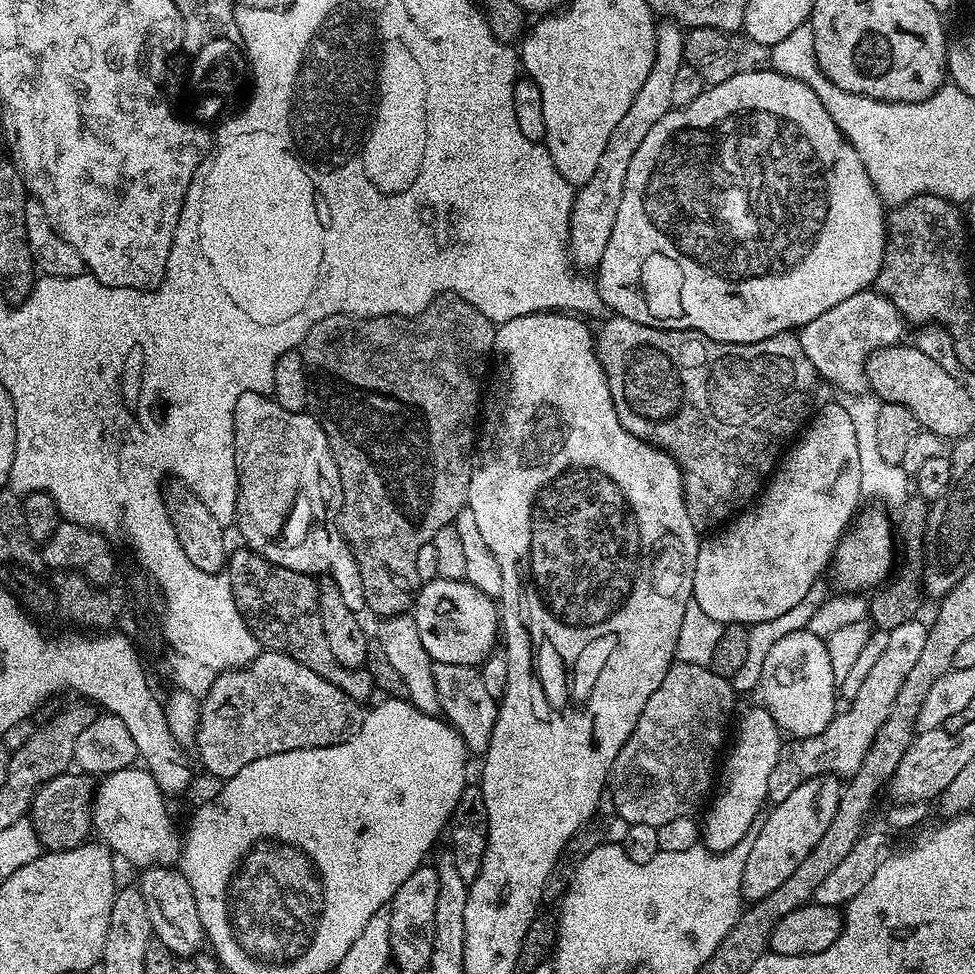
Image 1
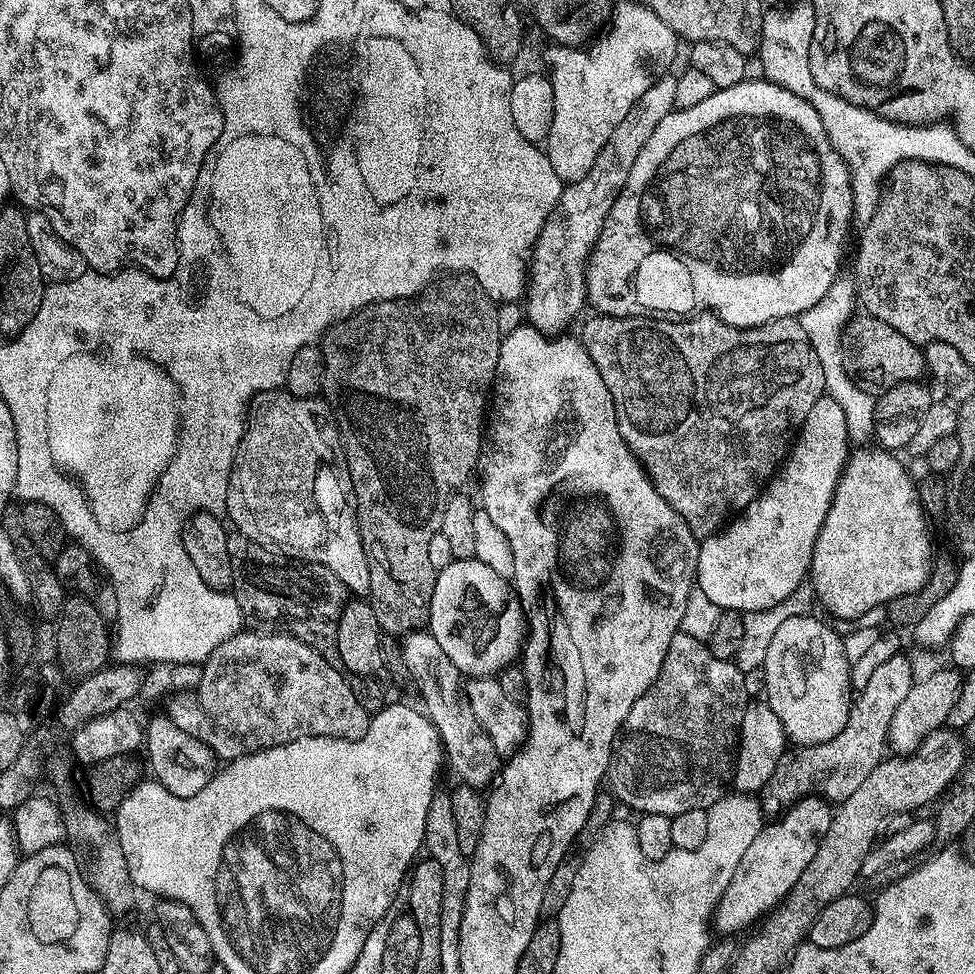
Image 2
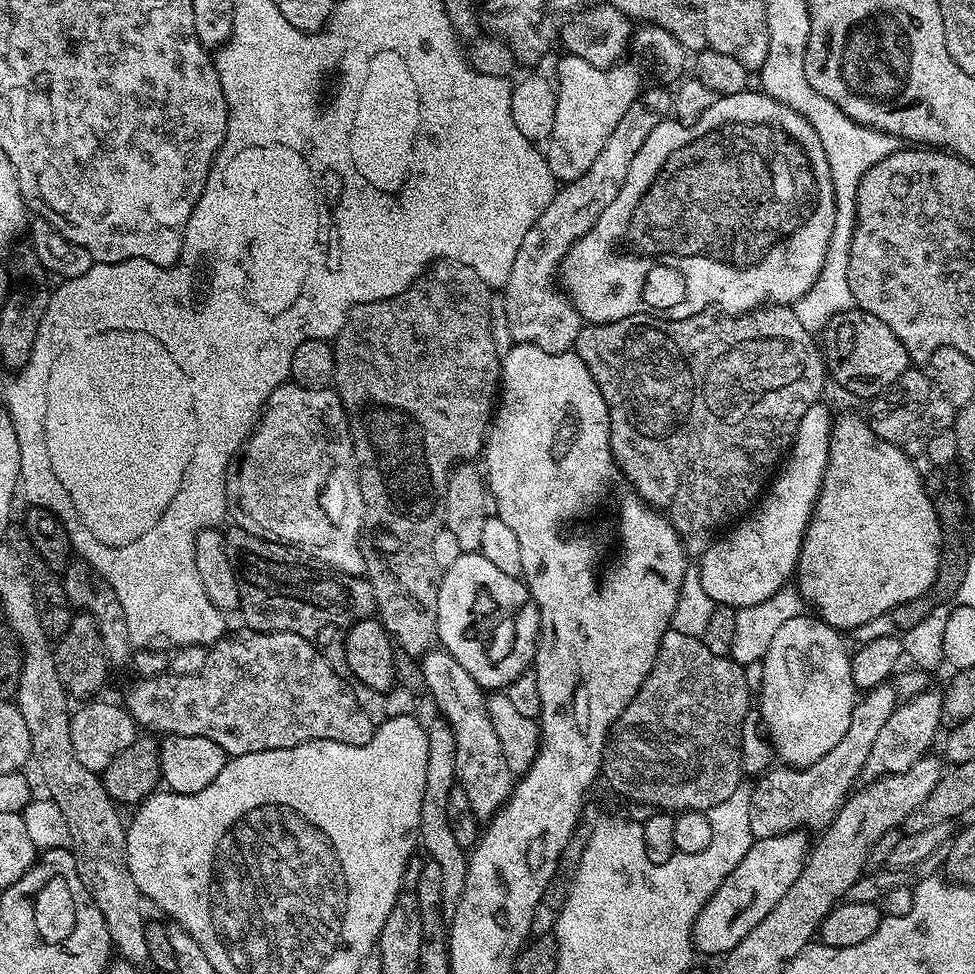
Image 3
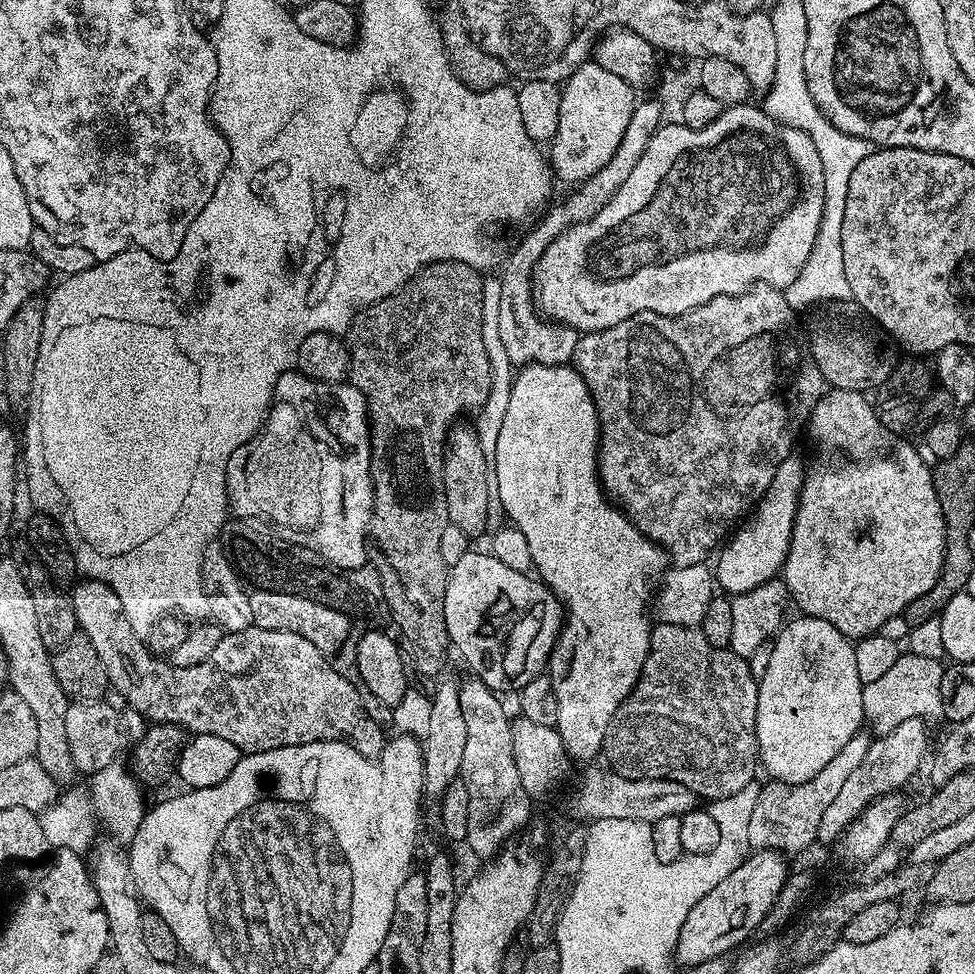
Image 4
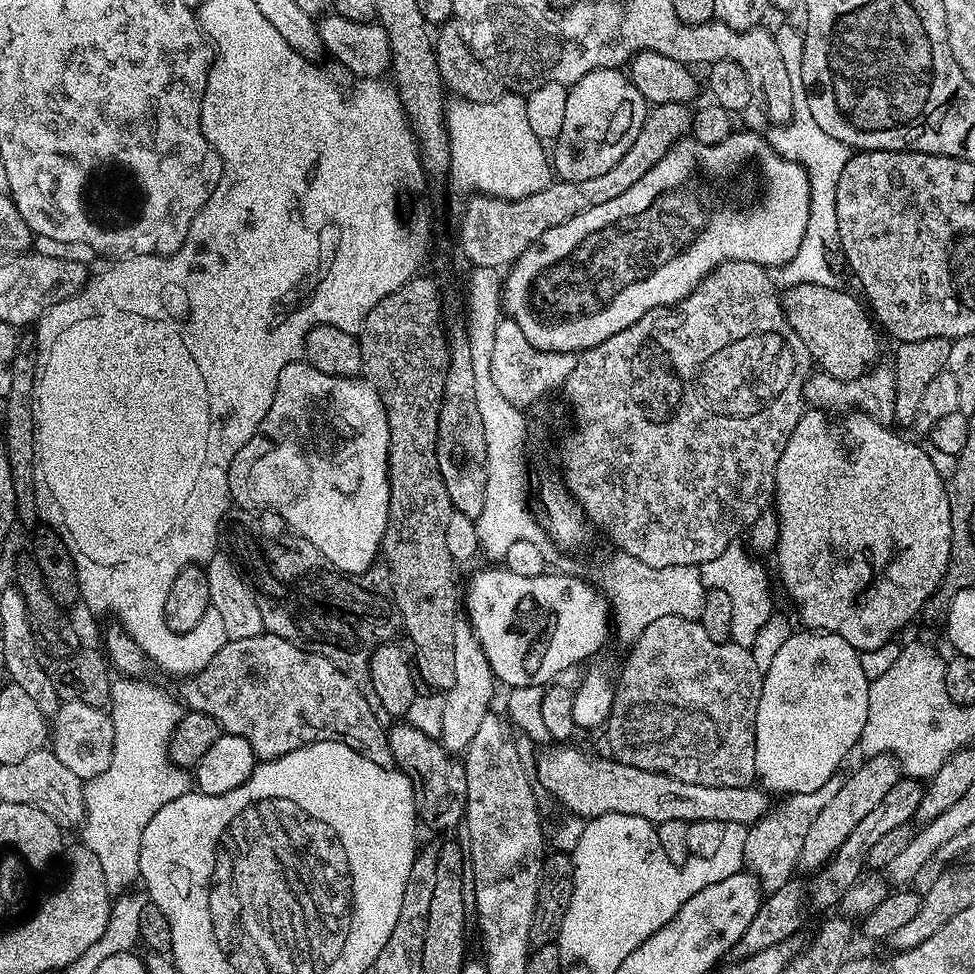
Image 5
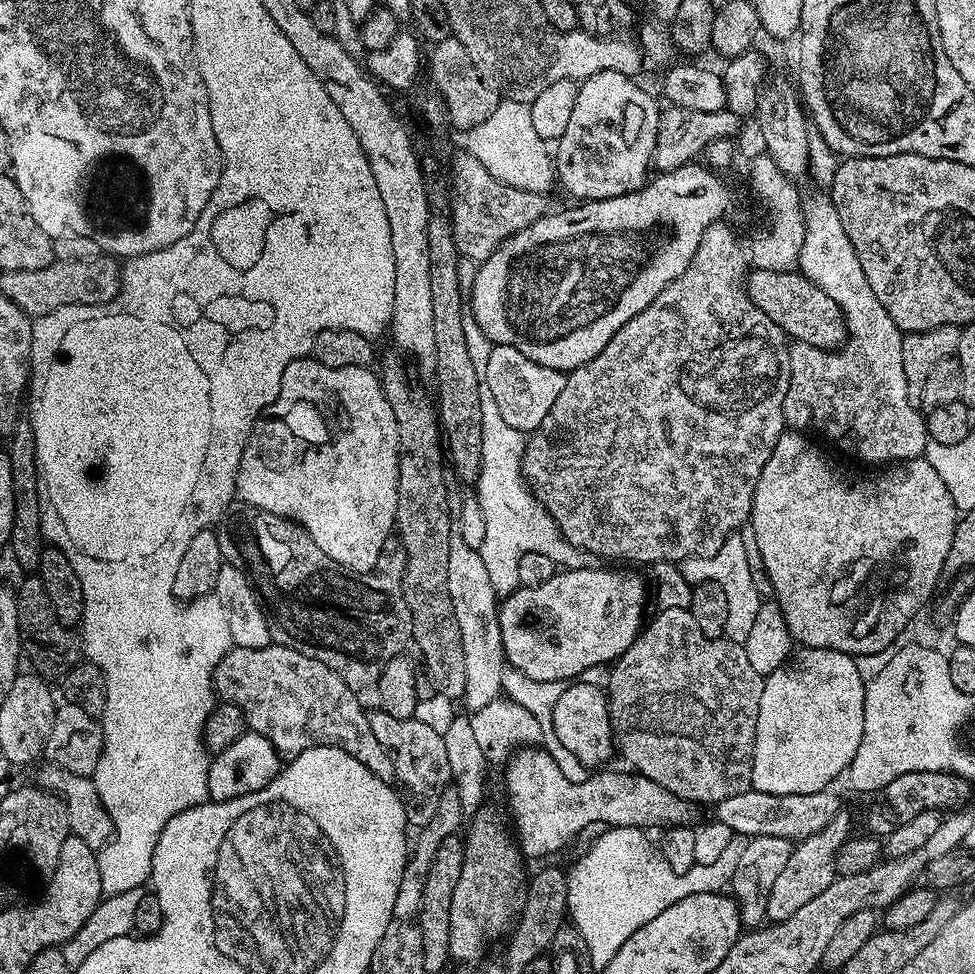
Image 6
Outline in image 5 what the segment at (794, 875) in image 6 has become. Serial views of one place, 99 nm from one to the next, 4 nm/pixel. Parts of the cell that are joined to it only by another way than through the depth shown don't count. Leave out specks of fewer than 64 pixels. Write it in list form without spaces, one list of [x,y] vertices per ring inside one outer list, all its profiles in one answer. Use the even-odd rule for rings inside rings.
[[[882,754],[867,757],[863,762],[858,770],[841,781],[838,792],[831,796],[821,813],[810,824],[809,833],[802,842],[802,851],[799,854],[799,867],[803,871],[806,869],[806,872],[813,872],[822,867],[837,852],[839,846],[842,846],[850,832],[878,806],[883,795],[900,779],[899,765],[894,757]]]

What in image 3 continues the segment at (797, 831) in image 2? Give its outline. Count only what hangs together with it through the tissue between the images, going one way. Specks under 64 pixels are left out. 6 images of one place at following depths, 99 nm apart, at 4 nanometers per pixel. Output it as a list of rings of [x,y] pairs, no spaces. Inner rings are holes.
[[[801,830],[765,840],[753,839],[750,850],[746,850],[742,859],[726,874],[722,886],[714,890],[693,922],[692,942],[697,953],[719,957],[731,952],[754,926],[758,926],[758,922],[762,922],[762,918],[766,918],[766,914],[770,914],[770,910],[774,910],[774,906],[778,906],[778,902],[782,902],[786,890],[794,886],[808,859],[808,836],[807,831]]]

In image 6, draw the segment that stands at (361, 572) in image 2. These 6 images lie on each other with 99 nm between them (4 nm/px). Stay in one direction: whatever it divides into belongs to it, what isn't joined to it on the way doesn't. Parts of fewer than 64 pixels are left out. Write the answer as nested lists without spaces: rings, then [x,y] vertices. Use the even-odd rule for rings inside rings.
[[[305,358],[290,362],[286,366],[286,374],[282,374],[282,386],[278,398],[269,406],[264,415],[251,425],[250,435],[246,446],[240,454],[240,492],[244,492],[247,500],[252,504],[260,504],[264,508],[273,510],[286,509],[287,516],[300,516],[300,521],[308,524],[314,531],[320,548],[328,552],[328,556],[336,556],[343,564],[349,564],[350,570],[361,568],[368,572],[376,566],[378,558],[384,553],[384,544],[393,535],[396,526],[396,507],[398,506],[398,462],[400,461],[400,427],[396,421],[396,411],[384,393],[384,386],[379,375],[372,373],[371,367],[358,366],[326,366],[315,358]]]

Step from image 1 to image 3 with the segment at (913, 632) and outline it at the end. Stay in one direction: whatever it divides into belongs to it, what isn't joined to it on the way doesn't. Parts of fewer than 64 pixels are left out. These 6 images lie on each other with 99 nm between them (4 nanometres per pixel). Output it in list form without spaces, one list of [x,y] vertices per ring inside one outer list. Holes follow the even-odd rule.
[[[884,683],[871,689],[867,694],[861,695],[856,702],[856,709],[850,718],[850,730],[846,730],[842,742],[830,750],[830,754],[822,754],[818,762],[814,762],[805,768],[789,768],[787,766],[773,766],[763,773],[755,781],[750,798],[750,830],[753,837],[758,840],[774,838],[787,832],[798,832],[801,830],[823,829],[835,818],[837,810],[844,805],[853,791],[855,781],[859,781],[860,771],[866,763],[866,758],[873,749],[874,738],[878,735],[878,730],[885,725],[898,703],[898,693],[891,683]]]

